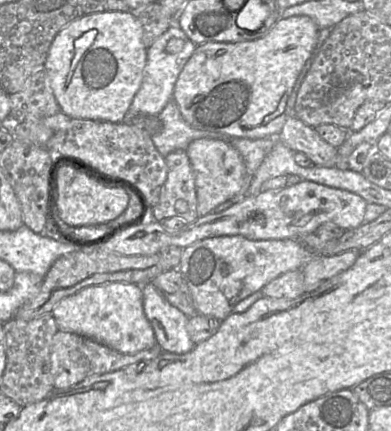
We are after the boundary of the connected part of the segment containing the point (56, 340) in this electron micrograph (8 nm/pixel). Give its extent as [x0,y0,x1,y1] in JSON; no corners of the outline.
[50,330,164,390]

